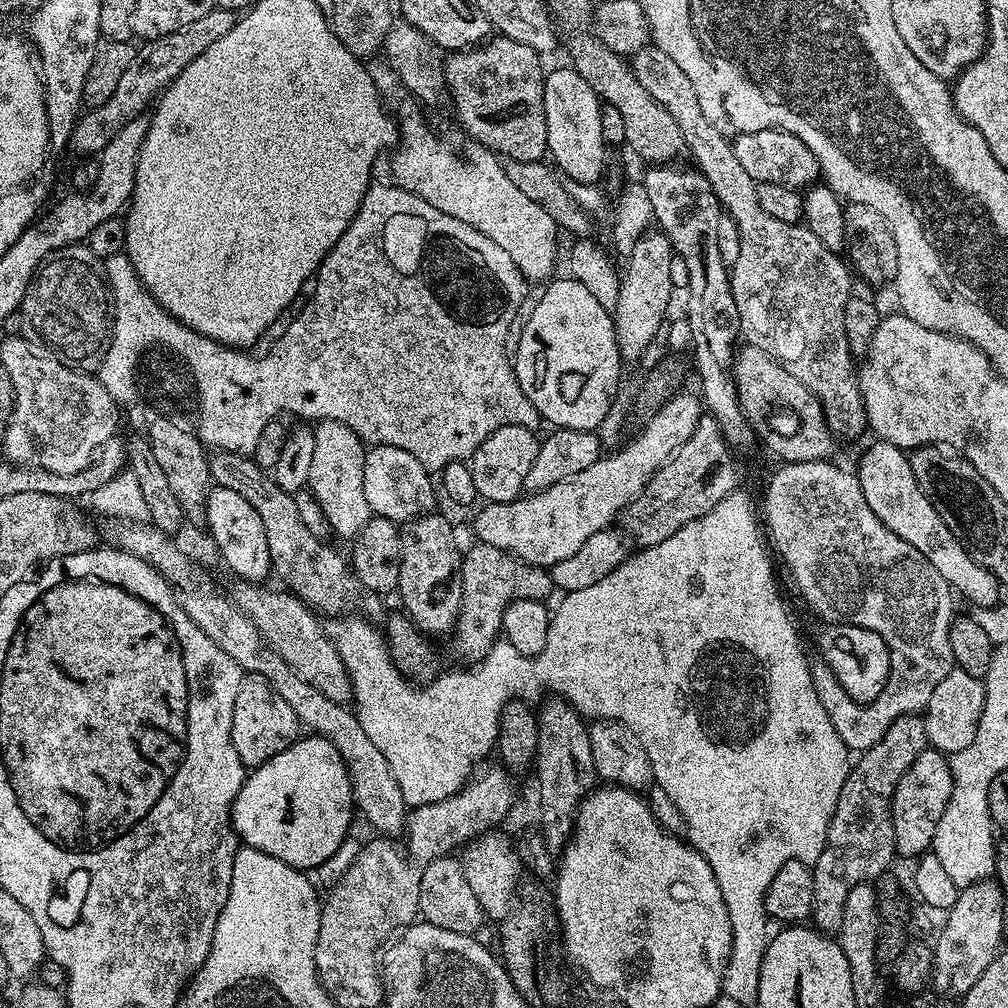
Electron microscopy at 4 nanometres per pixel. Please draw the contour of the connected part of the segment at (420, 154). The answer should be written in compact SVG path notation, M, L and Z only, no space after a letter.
M407 103L401 106L398 115L398 143L391 153L391 183L422 198L422 202L430 202L434 210L442 210L442 214L450 214L450 218L458 218L458 222L474 226L478 234L486 234L490 242L502 246L502 250L510 254L525 281L547 281L556 268L558 229L554 218L550 218L536 200L518 190L518 186L506 178L504 164L496 153L472 142L464 152L465 160L459 160L455 150L432 133L431 126L420 113L421 105Z

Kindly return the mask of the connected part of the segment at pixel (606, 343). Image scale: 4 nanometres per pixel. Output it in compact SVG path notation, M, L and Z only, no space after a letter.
M565 278L553 279L548 289L536 300L520 341L514 344L514 371L526 398L556 428L586 430L596 432L600 423L611 410L612 400L621 391L620 387L620 347L616 341L616 321L613 313L598 303L598 298L582 286L582 282Z

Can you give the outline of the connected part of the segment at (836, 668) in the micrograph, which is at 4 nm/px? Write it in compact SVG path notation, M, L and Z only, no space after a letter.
M829 624L816 636L816 648L820 651L821 661L825 663L838 680L844 692L860 704L872 703L885 688L889 678L889 648L874 630L866 630L853 624Z

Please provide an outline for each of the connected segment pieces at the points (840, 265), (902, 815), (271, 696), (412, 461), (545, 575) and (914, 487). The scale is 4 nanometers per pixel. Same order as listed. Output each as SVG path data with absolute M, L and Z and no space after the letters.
M645 46L632 53L630 67L646 94L650 94L650 98L654 98L654 102L658 102L658 106L662 106L670 118L674 118L678 130L682 130L687 155L692 155L691 163L704 175L706 182L710 182L721 209L737 224L739 253L737 261L730 267L730 279L741 337L747 343L758 346L758 350L766 350L770 358L786 366L786 370L790 370L790 374L794 374L794 378L798 378L798 382L802 382L802 386L814 394L833 437L852 440L862 435L868 428L868 419L864 413L854 364L852 368L854 357L848 339L844 337L844 311L848 297L854 292L854 276L849 265L844 260L840 261L837 253L822 246L822 242L818 242L818 238L814 238L814 234L810 234L803 223L778 222L778 218L770 218L770 214L758 206L756 180L742 170L732 149L732 140L718 126L714 126L706 114L702 114L702 106L698 103L698 94L694 94L690 78L686 78L685 72L674 63L670 54L655 46Z
M925 748L922 754L918 754L918 758L914 758L914 766L910 766L906 774L902 774L894 790L892 822L897 857L919 858L931 849L942 810L946 810L946 802L950 802L951 793L952 767L949 757L937 748Z
M251 674L245 675L242 686L238 690L238 698L234 698L234 718L230 726L230 738L234 742L234 750L238 750L238 758L244 763L245 769L259 768L270 758L282 754L282 750L289 748L298 739L301 732L300 720L294 714L294 710L290 710L289 704L282 699L282 694L278 694L274 690L274 686L270 686L270 682L266 682L266 678Z
M378 444L369 447L364 454L362 466L362 491L366 494L366 502L370 502L370 510L375 515L403 522L413 520L415 516L428 514L436 504L437 489L432 489L429 469L414 458L414 454L406 454L398 446Z
M476 542L469 552L463 553L460 561L460 573L462 574L462 606L460 609L464 611L464 624L455 626L454 652L456 656L464 652L460 658L464 662L478 661L494 647L504 627L504 612L511 604L519 600L544 602L549 599L547 596L554 592L549 569L527 564L524 560L519 560L517 556L512 556L508 552L498 550L498 546L489 544Z
M877 439L875 443L861 454L860 468L855 469L870 510L874 510L874 514L878 514L882 523L894 530L902 542L910 542L910 546L914 546L914 550L918 550L918 554L922 554L922 558L926 558L926 562L930 562L930 566L934 566L934 570L946 578L948 587L957 597L965 596L976 608L992 607L1001 599L1000 581L990 574L990 570L978 566L978 562L970 558L962 542L950 534L950 526L938 518L938 510L930 506L930 498L922 494L918 478L914 478L914 470L910 470L908 452L882 439Z

